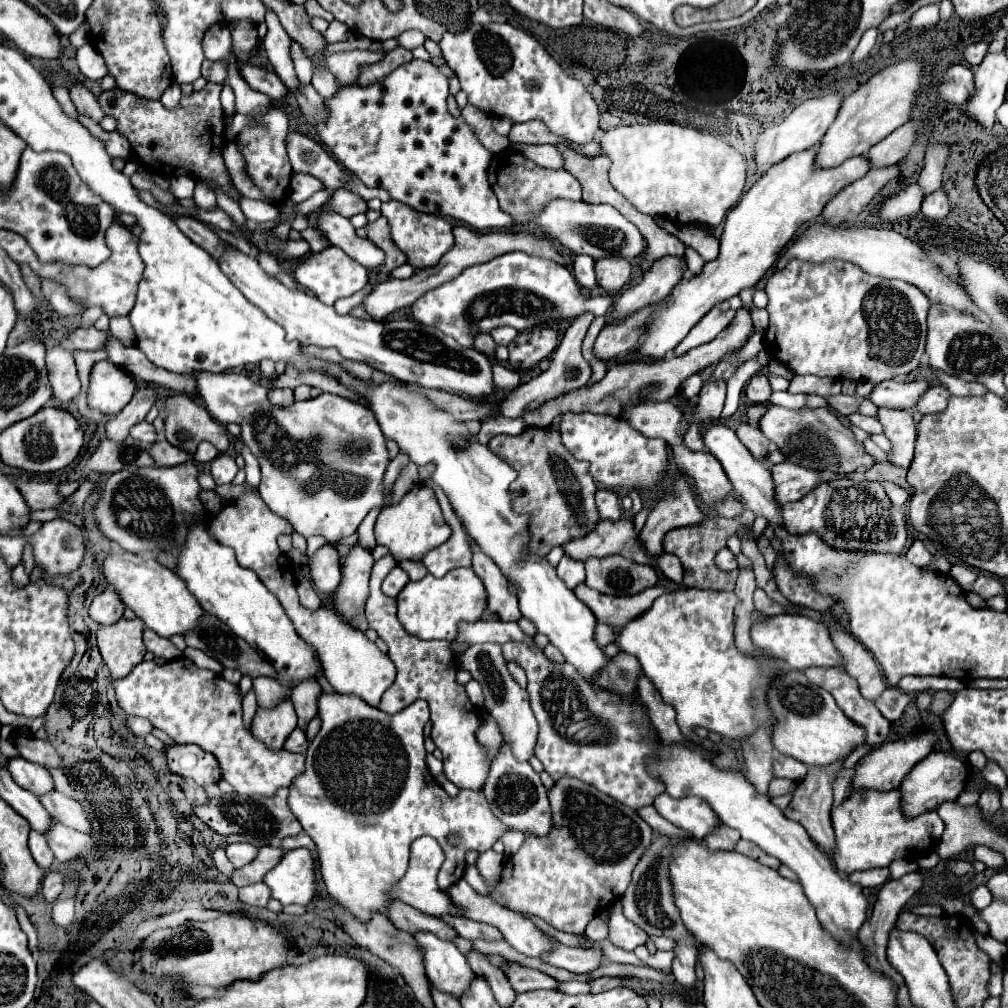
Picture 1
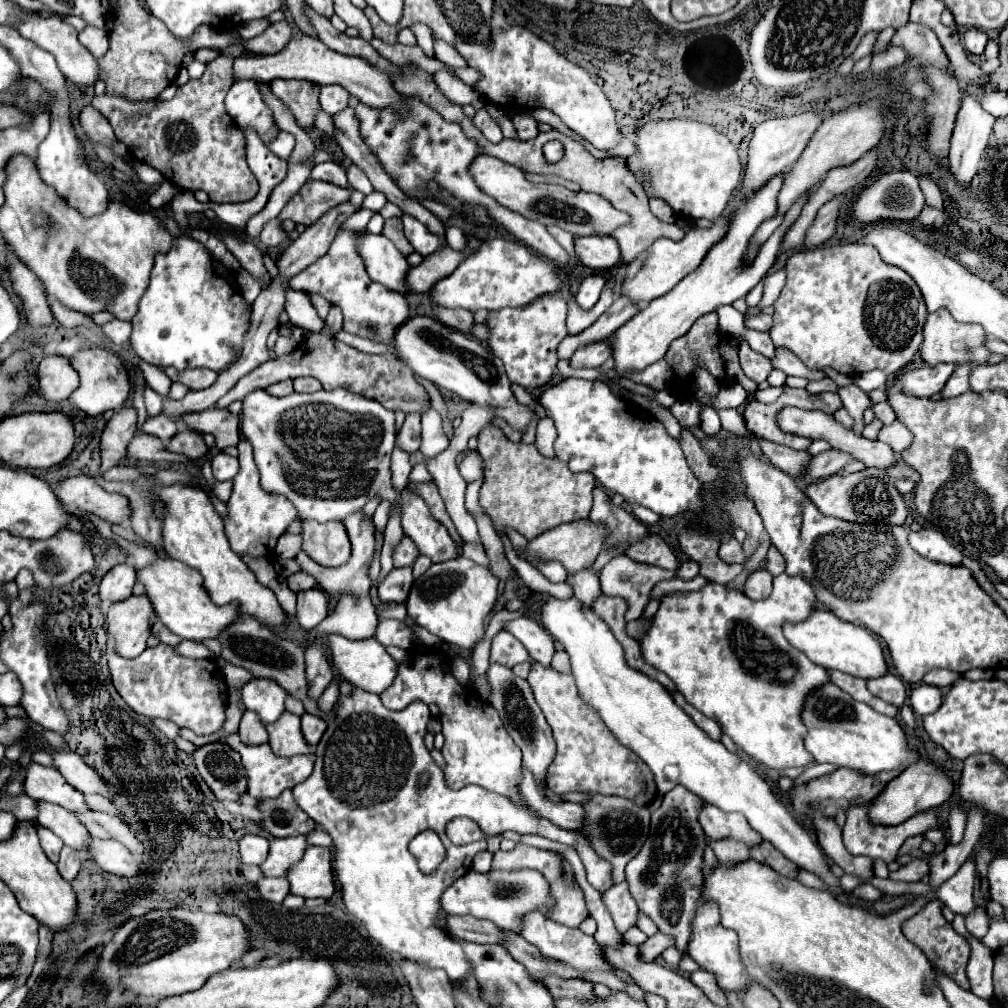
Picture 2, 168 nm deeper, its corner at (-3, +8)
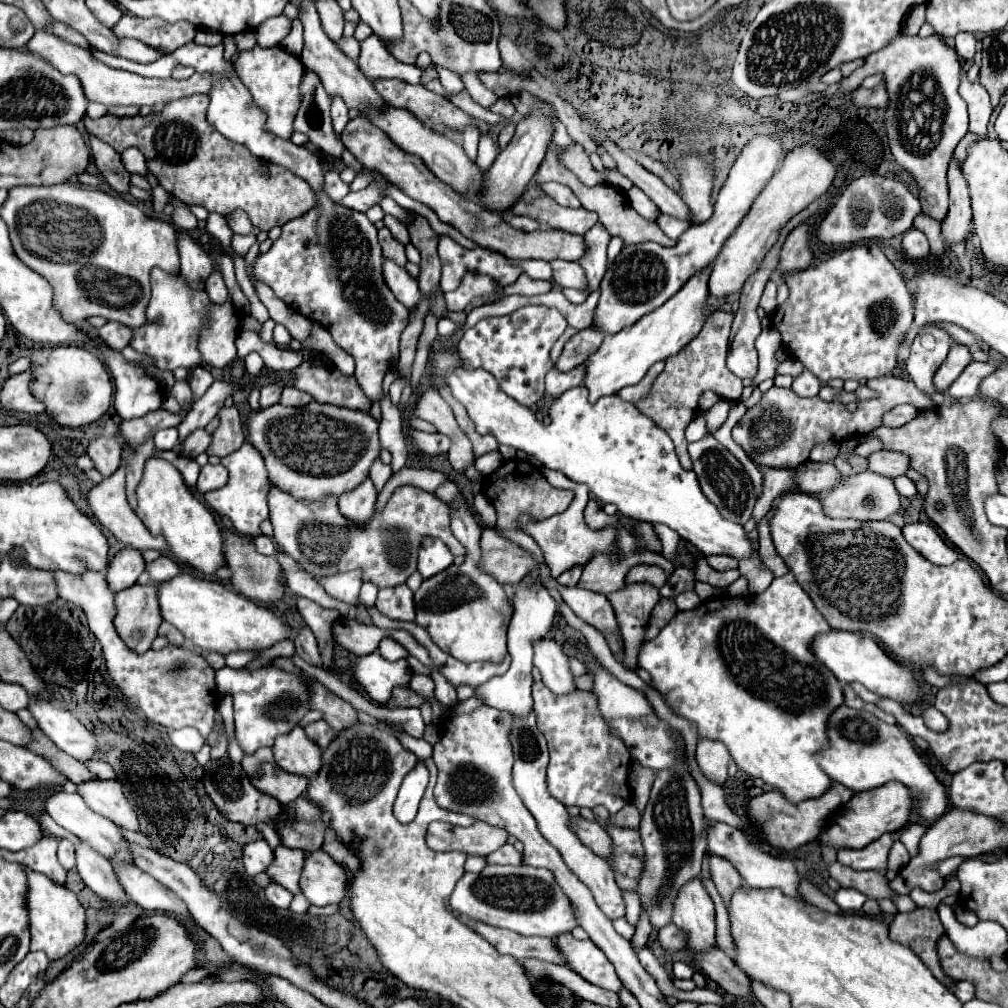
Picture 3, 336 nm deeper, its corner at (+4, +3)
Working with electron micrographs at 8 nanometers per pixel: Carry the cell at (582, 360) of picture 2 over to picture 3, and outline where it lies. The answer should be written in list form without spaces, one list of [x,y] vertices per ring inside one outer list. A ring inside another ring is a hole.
[[[579,365],[577,369],[571,369],[567,373],[559,371],[559,369],[551,369],[545,377],[545,395],[547,397],[559,397],[563,391],[581,385],[581,381],[585,379],[585,365]]]

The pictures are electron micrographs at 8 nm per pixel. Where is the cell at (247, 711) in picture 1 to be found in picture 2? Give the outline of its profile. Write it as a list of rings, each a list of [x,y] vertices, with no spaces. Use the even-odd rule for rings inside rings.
[[[246,710],[240,722],[240,742],[242,744],[264,744],[268,742],[268,732],[266,728],[262,728],[262,722],[256,720],[256,714]]]

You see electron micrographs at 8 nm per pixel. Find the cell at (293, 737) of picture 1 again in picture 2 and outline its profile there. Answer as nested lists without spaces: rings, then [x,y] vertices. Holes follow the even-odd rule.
[[[308,712],[302,716],[302,734],[310,746],[316,746],[320,742],[324,730],[326,730],[326,720],[312,716]]]

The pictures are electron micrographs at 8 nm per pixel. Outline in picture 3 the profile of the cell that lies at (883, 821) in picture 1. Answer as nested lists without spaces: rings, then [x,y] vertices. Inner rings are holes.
[[[885,833],[883,837],[879,837],[877,841],[869,843],[863,849],[837,849],[837,861],[841,861],[841,865],[847,865],[851,869],[887,869],[887,855],[889,849],[893,845],[893,837],[889,833]]]

